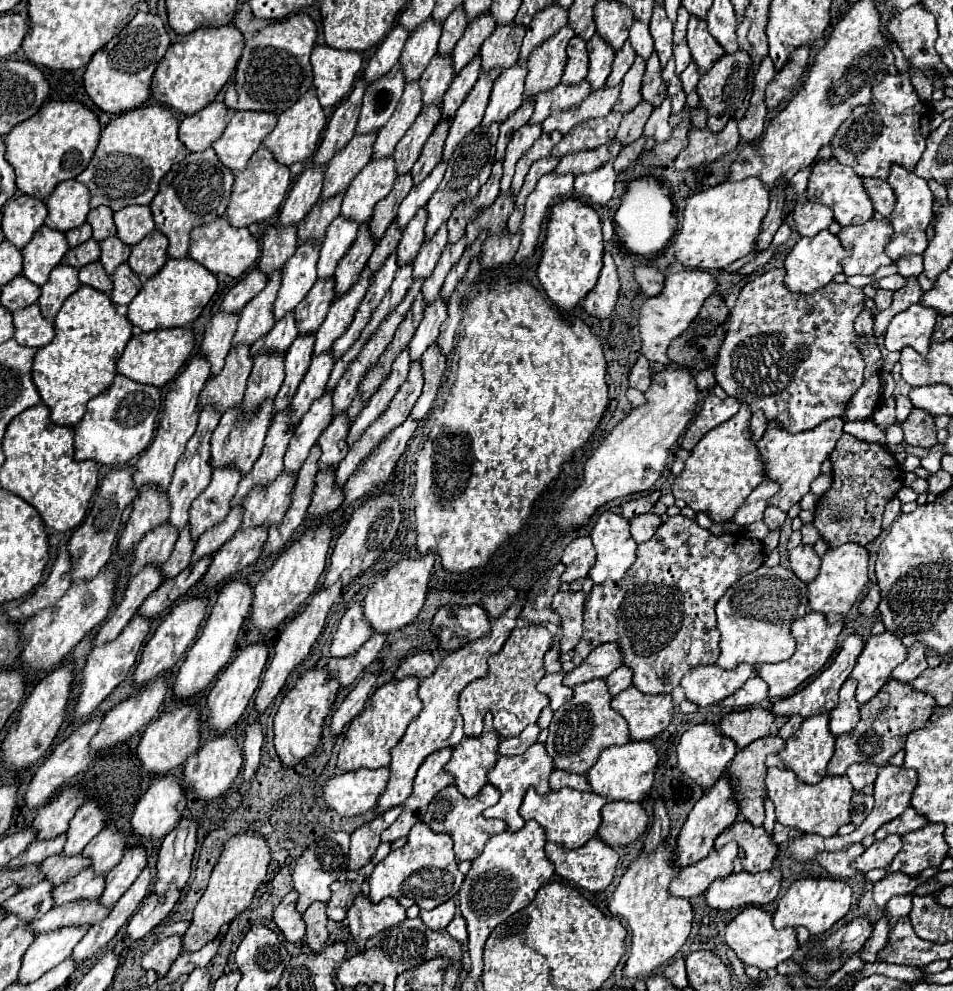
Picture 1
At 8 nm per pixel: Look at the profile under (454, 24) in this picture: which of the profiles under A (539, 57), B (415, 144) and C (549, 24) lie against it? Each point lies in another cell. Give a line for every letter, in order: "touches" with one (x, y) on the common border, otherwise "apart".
A: apart
B: apart
C: apart

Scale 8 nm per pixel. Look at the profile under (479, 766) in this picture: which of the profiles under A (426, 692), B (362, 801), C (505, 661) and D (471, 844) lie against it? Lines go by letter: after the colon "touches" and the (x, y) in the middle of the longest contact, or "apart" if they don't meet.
A: touches (458, 742)
B: apart
C: touches (482, 727)
D: touches (464, 794)

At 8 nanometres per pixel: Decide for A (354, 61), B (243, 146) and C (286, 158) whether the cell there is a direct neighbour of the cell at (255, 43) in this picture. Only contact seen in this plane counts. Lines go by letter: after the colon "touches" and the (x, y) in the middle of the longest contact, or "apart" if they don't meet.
A: touches (311, 66)
B: touches (256, 111)
C: touches (295, 101)

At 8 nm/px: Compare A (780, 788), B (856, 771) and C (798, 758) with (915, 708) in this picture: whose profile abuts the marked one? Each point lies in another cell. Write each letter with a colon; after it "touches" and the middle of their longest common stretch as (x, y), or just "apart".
A: touches (835, 774)
B: touches (860, 762)
C: touches (831, 755)

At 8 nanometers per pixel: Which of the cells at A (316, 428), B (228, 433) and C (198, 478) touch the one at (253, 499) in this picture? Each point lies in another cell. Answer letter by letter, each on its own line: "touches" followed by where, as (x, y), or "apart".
A: touches (288, 472)
B: apart
C: apart

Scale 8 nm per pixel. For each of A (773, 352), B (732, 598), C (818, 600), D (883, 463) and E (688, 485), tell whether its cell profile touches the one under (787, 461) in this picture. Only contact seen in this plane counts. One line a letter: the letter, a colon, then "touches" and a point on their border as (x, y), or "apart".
A: touches (802, 431)
B: apart
C: apart
D: touches (834, 446)
E: touches (761, 460)

